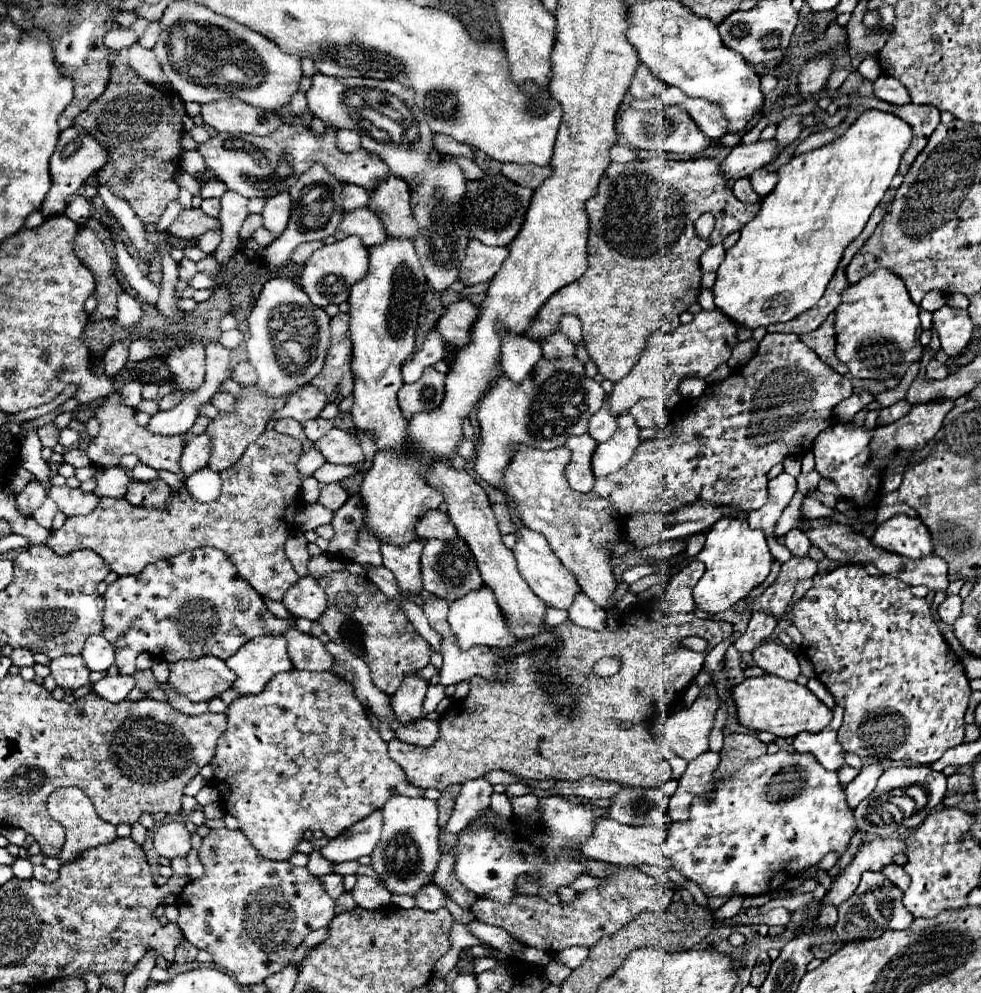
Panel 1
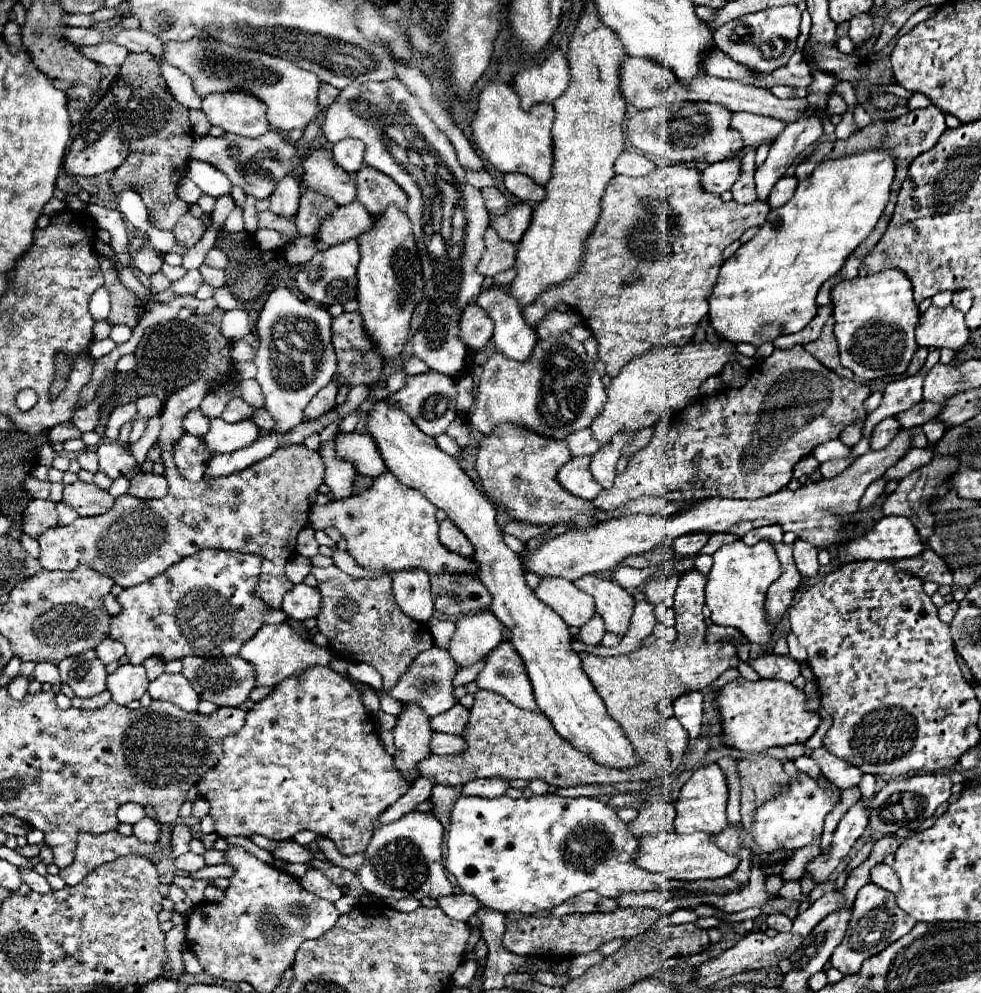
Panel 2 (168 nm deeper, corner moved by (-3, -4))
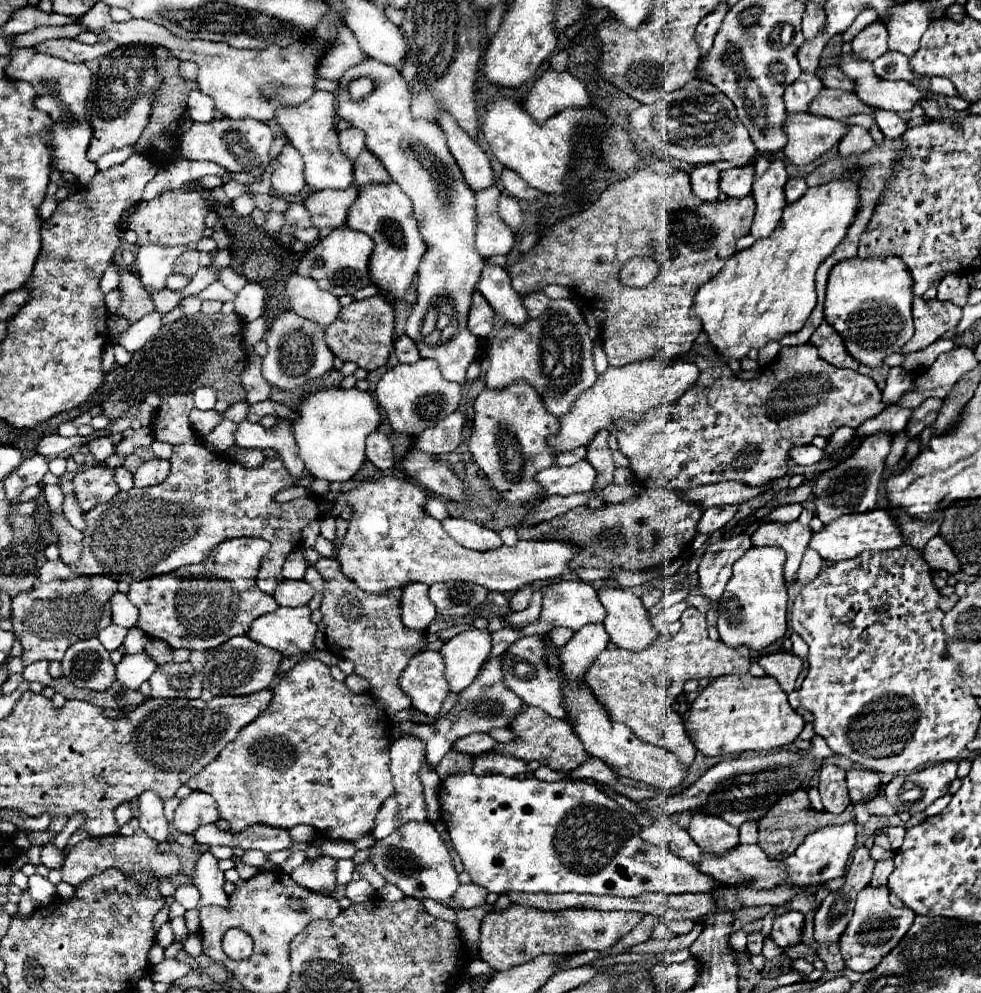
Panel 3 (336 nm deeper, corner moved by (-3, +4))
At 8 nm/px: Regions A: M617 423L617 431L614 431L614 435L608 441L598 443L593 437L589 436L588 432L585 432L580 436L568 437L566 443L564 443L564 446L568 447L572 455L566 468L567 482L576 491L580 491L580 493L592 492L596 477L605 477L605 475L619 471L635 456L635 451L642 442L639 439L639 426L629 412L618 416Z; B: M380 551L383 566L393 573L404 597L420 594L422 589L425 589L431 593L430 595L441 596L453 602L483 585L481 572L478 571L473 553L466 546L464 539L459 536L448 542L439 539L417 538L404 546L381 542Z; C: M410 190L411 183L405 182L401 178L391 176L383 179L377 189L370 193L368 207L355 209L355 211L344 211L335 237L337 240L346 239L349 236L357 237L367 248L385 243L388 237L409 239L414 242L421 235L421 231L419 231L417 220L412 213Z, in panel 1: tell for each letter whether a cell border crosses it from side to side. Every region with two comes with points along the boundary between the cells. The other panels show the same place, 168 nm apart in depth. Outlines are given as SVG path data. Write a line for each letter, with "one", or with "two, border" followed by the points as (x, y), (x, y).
A: two, border (598, 443), (591, 457), (591, 470), (595, 478)
B: two, border (424, 540), (419, 557), (421, 584), (424, 588)
C: two, border (368, 205), (380, 218), (388, 236)

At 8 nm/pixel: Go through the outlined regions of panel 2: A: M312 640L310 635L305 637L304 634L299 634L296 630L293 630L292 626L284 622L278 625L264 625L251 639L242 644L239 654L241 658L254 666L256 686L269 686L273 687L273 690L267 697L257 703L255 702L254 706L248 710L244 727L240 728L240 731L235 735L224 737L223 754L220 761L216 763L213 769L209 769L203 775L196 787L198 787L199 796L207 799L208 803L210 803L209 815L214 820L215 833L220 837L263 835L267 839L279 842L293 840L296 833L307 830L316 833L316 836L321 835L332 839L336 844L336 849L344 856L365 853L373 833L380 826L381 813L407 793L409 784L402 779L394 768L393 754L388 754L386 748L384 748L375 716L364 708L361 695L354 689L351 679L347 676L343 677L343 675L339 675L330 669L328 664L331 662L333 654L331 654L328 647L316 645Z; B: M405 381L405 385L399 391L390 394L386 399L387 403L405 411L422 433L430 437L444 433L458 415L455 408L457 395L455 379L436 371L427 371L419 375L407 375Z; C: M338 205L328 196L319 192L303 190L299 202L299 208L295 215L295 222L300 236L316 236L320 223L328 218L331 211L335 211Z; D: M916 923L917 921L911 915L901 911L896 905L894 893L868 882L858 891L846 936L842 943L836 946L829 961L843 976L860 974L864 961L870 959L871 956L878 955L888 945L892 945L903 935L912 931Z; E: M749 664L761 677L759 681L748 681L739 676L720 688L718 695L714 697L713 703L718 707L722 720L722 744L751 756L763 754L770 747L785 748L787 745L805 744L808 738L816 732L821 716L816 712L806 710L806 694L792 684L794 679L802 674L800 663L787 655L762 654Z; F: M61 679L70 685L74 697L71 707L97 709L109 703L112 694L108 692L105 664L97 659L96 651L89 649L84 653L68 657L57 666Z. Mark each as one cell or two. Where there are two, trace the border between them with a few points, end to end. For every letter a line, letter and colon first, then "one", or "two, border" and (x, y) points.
A: two, border (327, 666), (321, 664), (311, 665), (298, 674), (292, 674), (285, 678), (273, 688)
B: one
C: one
D: one
E: two, border (761, 678), (781, 679), (791, 683)
F: two, border (106, 690), (91, 696), (76, 697)

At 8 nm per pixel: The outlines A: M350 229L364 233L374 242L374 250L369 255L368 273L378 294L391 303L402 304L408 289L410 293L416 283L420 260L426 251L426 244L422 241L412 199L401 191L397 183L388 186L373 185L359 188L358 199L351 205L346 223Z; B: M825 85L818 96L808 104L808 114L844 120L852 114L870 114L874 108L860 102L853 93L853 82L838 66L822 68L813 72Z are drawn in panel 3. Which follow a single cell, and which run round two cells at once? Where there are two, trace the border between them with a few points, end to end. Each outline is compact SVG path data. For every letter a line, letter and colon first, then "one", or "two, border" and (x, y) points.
A: one
B: two, border (824, 86), (838, 88), (852, 91)

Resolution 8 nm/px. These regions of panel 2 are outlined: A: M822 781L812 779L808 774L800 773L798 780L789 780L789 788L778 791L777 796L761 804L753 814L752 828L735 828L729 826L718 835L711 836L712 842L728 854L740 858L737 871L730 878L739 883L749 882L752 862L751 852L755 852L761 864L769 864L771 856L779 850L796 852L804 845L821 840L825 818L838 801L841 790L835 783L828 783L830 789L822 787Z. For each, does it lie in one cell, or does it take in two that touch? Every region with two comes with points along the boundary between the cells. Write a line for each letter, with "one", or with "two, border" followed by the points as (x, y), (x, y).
A: one

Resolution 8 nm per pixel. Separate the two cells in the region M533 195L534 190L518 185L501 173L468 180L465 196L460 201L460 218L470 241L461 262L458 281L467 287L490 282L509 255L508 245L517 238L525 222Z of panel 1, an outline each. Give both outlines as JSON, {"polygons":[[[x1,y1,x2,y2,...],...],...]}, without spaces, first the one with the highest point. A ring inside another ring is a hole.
{"polygons":[[[501,173,497,175,484,174,483,177,477,180,468,180,465,196,460,201,461,226,468,230,470,239,477,239,484,245,508,247,513,239,517,238,519,230,525,222,533,195,534,190,518,185]],[[470,239,461,262,458,281,467,287,490,282,508,255,508,247,484,245,477,239]]]}

